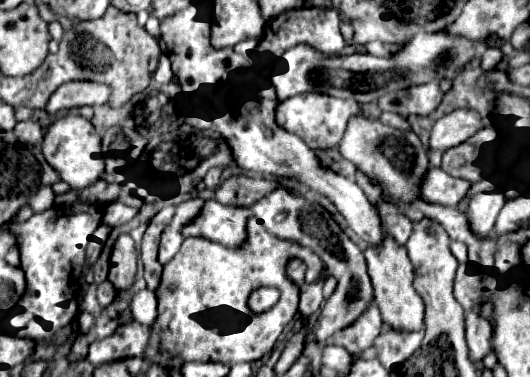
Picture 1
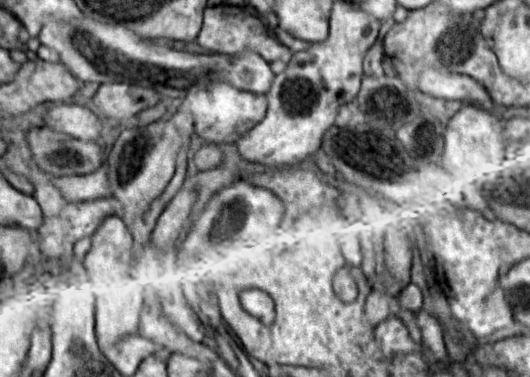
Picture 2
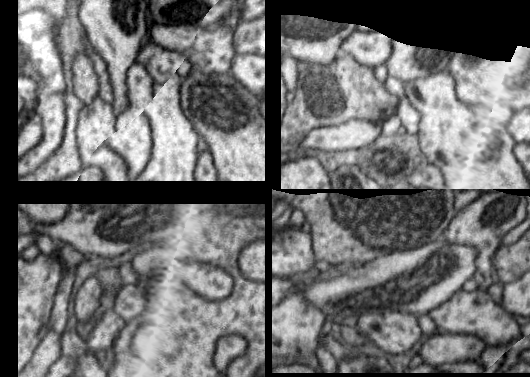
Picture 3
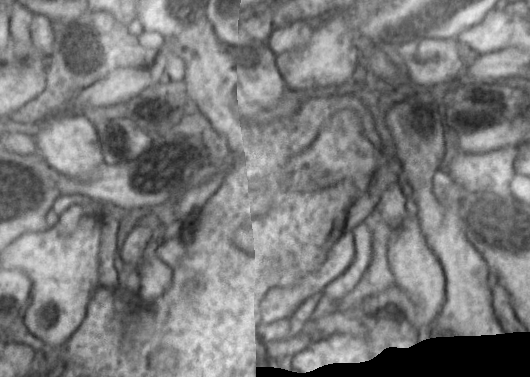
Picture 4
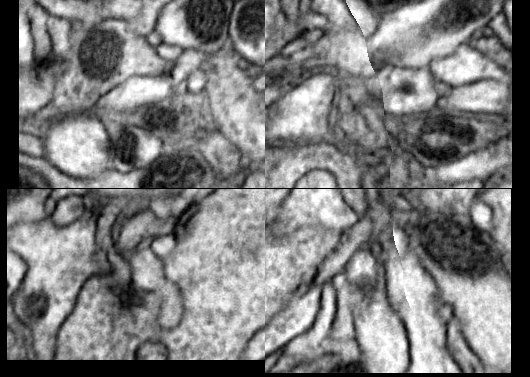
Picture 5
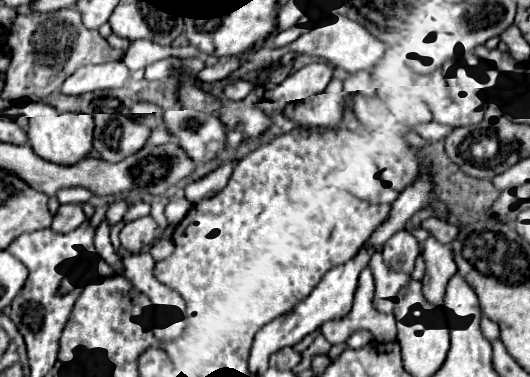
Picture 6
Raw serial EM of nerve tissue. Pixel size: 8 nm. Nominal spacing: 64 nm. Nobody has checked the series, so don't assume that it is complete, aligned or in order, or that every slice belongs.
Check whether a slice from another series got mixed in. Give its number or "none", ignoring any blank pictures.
none

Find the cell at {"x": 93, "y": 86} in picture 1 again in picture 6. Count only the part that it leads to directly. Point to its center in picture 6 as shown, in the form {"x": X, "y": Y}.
{"x": 94, "y": 77}

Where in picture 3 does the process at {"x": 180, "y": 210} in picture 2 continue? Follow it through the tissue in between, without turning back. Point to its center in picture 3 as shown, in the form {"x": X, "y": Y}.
{"x": 86, "y": 84}

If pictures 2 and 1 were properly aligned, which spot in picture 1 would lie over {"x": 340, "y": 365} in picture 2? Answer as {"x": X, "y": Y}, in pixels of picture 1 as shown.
{"x": 178, "y": 361}

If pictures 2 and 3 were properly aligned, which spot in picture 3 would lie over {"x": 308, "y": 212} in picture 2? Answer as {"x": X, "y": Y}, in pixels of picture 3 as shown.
{"x": 208, "y": 258}

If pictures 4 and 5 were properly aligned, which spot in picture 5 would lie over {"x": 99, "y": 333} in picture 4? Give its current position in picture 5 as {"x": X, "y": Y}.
{"x": 89, "y": 324}

